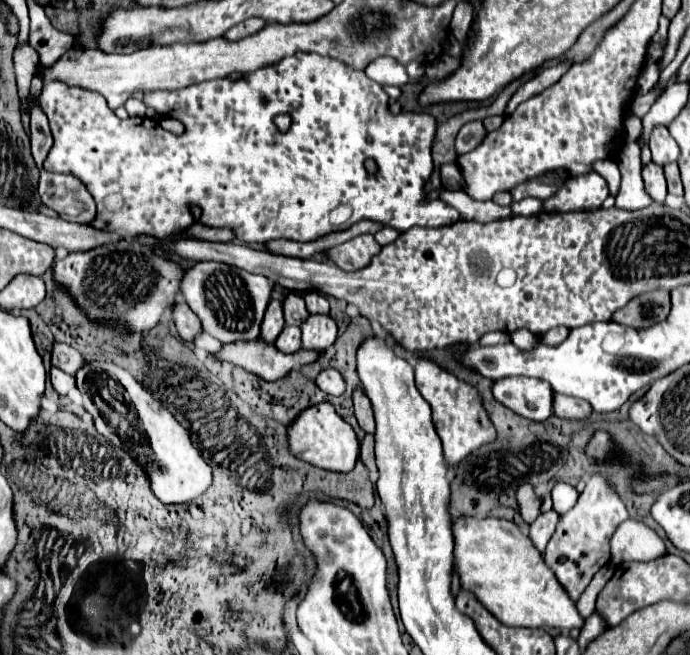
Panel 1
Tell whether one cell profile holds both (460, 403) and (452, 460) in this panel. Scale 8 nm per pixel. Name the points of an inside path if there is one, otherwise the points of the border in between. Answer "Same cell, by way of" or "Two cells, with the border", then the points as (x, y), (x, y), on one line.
Same cell, by way of (455, 445)

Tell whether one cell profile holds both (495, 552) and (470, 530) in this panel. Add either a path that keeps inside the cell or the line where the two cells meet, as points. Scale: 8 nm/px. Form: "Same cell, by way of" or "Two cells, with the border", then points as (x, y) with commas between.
Same cell, by way of (482, 544)

